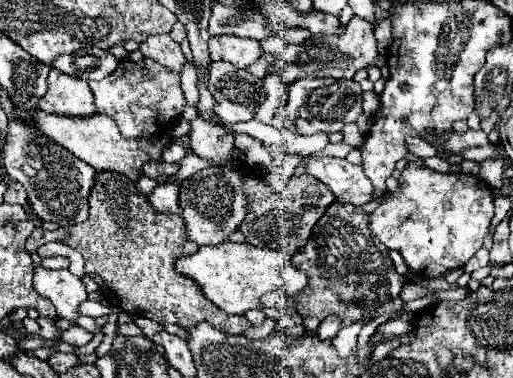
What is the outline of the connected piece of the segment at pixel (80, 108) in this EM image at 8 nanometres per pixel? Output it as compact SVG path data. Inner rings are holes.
M50 69L48 91L42 101L38 101L38 105L46 113L76 117L94 113L94 97L88 83L78 77L66 77L66 73L58 73L58 69Z

